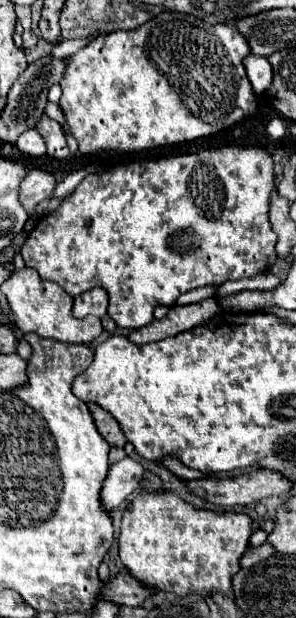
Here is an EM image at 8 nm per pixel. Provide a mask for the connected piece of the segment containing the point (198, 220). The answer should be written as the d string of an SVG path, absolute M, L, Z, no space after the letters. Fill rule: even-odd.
M232 144L232 146L202 150L196 154L180 154L180 156L172 156L172 158L164 158L164 160L156 160L156 162L130 162L130 164L124 164L124 166L118 166L112 170L86 174L86 178L78 184L78 188L54 212L38 218L38 224L32 230L32 234L28 236L20 254L26 262L26 266L36 268L44 280L56 282L70 296L80 296L82 292L96 288L96 286L104 288L108 292L108 302L110 302L108 314L114 318L114 322L120 328L136 330L136 328L142 328L154 320L154 308L156 306L160 306L160 304L168 306L180 294L184 294L188 290L194 290L200 286L218 286L218 284L224 284L228 280L254 278L254 276L268 272L272 268L272 264L276 262L276 252L274 252L276 234L274 234L272 224L270 224L270 198L272 198L274 190L276 190L274 162L272 162L270 152L266 148L260 148L260 146L236 146L236 144Z

